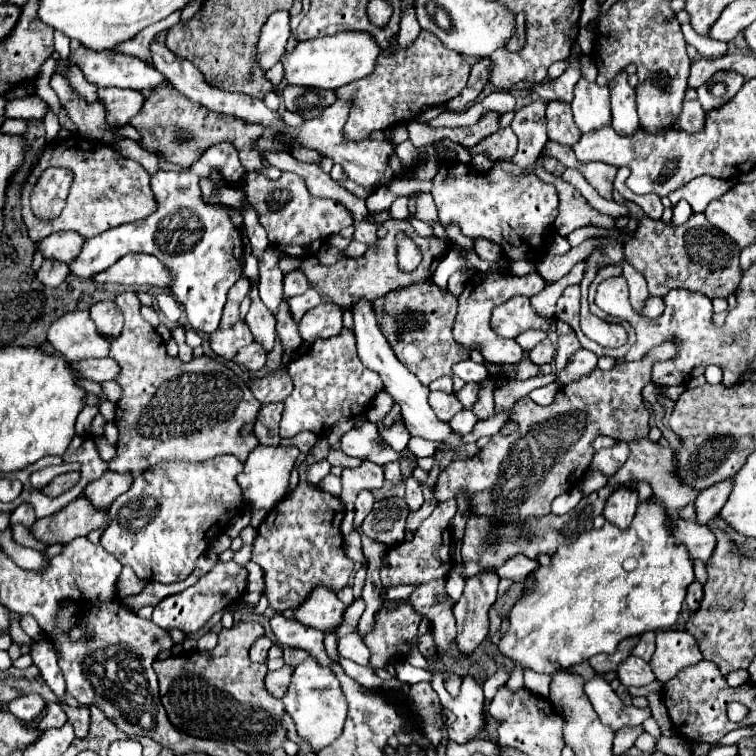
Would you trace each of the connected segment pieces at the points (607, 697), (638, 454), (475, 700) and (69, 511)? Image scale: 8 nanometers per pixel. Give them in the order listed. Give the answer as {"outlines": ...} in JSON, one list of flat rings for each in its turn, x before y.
{"outlines":[[[594,676,590,682,584,684,584,696,590,700,596,714,602,718,602,722,610,728,614,726,616,730,626,728,626,726,628,728,640,726,650,716,648,708,624,706,624,702,616,696,610,684,600,676]],[[648,436,642,438,634,438,628,440,630,446,630,456,626,460,626,464,610,478,608,484,626,484,628,480,646,480,652,484,654,496,656,500,666,506,666,510,678,510,682,506,686,506,688,502,694,502,698,494,694,494,694,490,690,490,688,486,682,486,682,482,678,482,678,478,674,478,674,450,672,448,664,448,656,442,652,442]],[[470,676,462,680,460,696,454,700,448,698,444,706,456,714,456,722,448,728,448,736,458,744,476,740,488,724,488,716,484,710,484,692]],[[84,496,70,502,58,514,36,520,30,534,44,544,66,544,108,524,106,510,96,510]]]}

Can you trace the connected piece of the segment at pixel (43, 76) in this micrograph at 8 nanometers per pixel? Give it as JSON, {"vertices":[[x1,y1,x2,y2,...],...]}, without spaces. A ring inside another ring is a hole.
{"vertices":[[50,57,42,65,38,77,35,81,36,93,44,100,55,114,62,108,57,94,49,85,51,76,55,73,56,61]]}

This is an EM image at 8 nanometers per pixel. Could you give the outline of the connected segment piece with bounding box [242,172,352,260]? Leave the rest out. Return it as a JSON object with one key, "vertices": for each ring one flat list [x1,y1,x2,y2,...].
{"vertices":[[246,172,242,178,242,190,248,204,256,210,258,222,264,226,272,246,278,246,284,254,296,258,316,256,330,234,338,234,352,224,350,212,336,200,314,198,306,190,306,182,292,172,282,172,278,180,268,180,262,174]]}

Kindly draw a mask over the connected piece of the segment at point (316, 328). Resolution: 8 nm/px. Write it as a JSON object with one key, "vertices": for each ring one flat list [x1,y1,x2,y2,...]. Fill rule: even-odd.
{"vertices":[[322,302,320,306,308,310,298,324,298,332,304,342,316,342,318,338,332,338,342,332,344,310,334,302]]}

